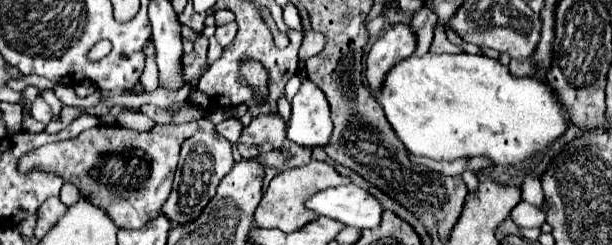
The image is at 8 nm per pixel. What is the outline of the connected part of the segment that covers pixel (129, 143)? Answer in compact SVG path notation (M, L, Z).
M195 120L185 124L155 124L149 132L137 132L117 124L99 124L73 140L53 142L25 152L17 170L21 174L35 170L57 174L65 182L75 184L93 206L105 210L117 228L141 228L159 214L169 198L181 142L198 129Z

